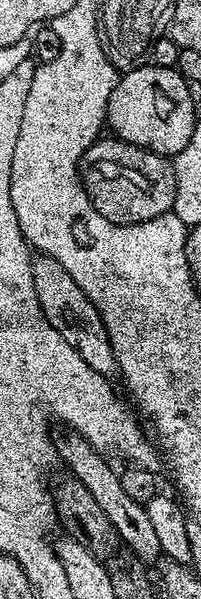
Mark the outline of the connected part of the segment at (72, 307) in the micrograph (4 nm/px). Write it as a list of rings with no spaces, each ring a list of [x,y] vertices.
[[[43,255],[33,258],[31,279],[35,294],[38,295],[39,306],[42,307],[43,314],[46,315],[47,322],[54,327],[54,331],[58,331],[58,335],[62,335],[62,339],[66,339],[66,343],[74,347],[74,351],[78,351],[79,360],[86,363],[86,367],[111,378],[118,369],[116,356],[108,342],[108,332],[102,323],[102,315],[88,298],[86,291],[78,287],[78,283],[66,273],[58,261]]]

